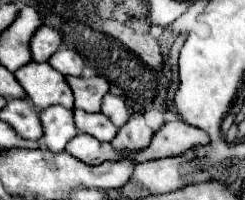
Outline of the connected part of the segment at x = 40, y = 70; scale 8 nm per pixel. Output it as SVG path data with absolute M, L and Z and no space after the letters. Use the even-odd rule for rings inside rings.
M32 61L26 67L20 67L16 73L18 83L24 87L26 95L40 107L50 105L62 105L66 109L74 109L74 97L72 89L66 83L66 77L48 63L36 63Z

